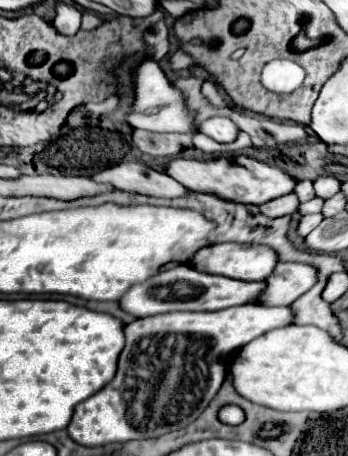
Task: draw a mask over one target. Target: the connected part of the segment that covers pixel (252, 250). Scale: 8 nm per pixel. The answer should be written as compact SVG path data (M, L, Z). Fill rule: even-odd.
M213 244L193 258L191 266L207 274L219 274L235 280L265 280L279 264L279 256L269 246L251 244Z

